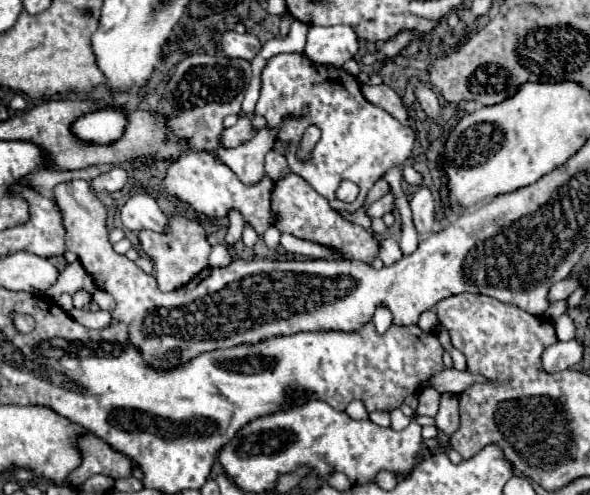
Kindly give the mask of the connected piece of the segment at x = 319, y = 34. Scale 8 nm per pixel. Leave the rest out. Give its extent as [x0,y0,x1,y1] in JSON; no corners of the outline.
[305,25,359,67]

